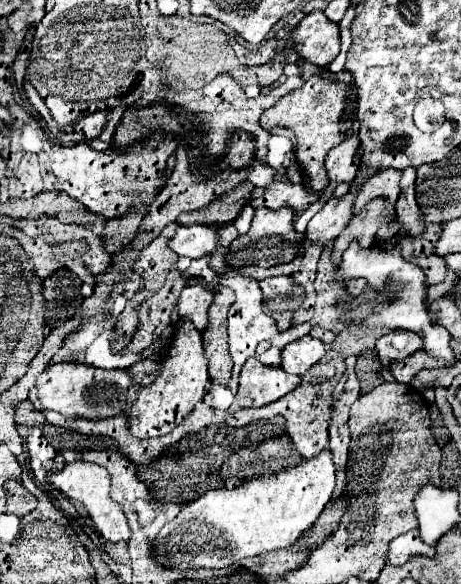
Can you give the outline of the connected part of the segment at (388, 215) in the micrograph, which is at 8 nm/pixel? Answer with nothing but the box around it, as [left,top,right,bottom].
[331,199,395,267]

